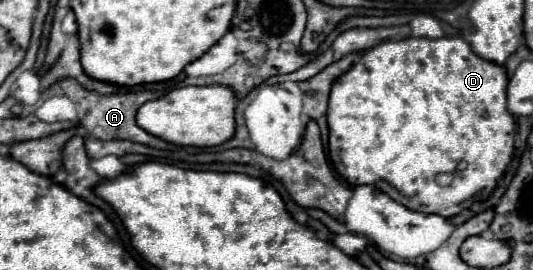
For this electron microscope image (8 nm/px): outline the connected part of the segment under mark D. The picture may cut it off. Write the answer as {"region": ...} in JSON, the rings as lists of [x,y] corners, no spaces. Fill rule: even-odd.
{"region":[[[410,37],[397,42],[381,42],[375,48],[367,50],[361,60],[339,80],[335,80],[331,88],[331,98],[328,100],[327,123],[329,128],[328,157],[335,166],[335,170],[347,178],[353,186],[357,184],[371,184],[391,196],[395,202],[423,214],[439,214],[443,218],[453,218],[461,210],[469,208],[473,200],[487,200],[489,194],[495,190],[497,180],[509,166],[513,158],[513,142],[515,142],[515,116],[507,110],[507,72],[503,66],[487,62],[479,58],[463,38],[425,38]],[[437,174],[451,174],[451,184],[441,186],[437,184]]]}

